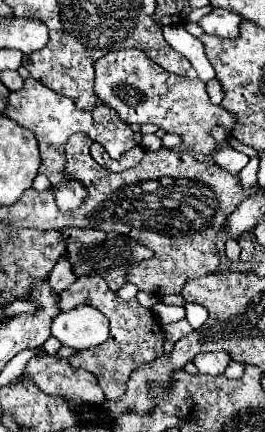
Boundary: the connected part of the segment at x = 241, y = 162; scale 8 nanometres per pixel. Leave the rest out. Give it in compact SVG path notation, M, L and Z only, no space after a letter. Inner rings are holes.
M221 146L213 152L213 162L221 168L221 170L227 170L231 174L239 174L241 168L249 162L249 156L247 154L241 154L229 146Z

